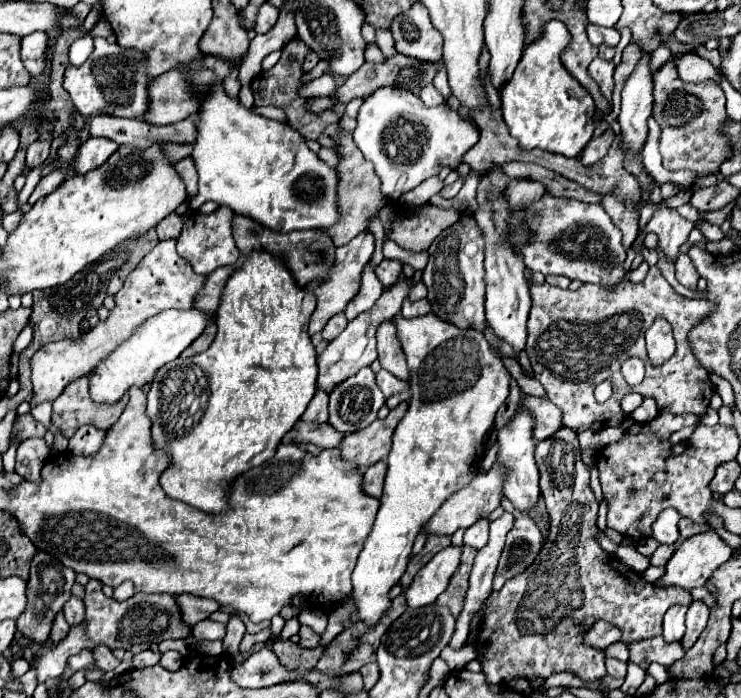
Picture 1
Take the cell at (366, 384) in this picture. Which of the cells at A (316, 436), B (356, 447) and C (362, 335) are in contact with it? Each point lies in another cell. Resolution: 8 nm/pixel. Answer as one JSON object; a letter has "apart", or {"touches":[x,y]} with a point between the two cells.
{"A":{"touches":[336,428]},"B":{"touches":[361,429]},"C":{"touches":[346,377]}}

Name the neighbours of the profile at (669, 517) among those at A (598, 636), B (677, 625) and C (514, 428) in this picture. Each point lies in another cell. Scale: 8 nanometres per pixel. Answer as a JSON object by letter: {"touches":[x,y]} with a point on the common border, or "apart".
{"A":"apart","B":"apart","C":"apart"}

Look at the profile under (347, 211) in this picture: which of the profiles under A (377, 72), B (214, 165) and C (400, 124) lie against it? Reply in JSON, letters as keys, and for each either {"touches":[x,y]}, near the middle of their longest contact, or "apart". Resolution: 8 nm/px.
{"A":"apart","B":{"touches":[337,200]},"C":{"touches":[372,166]}}

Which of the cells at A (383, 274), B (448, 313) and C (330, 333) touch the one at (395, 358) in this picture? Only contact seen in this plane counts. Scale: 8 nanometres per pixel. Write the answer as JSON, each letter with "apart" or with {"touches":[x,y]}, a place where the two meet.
{"A":"apart","B":"apart","C":"apart"}

